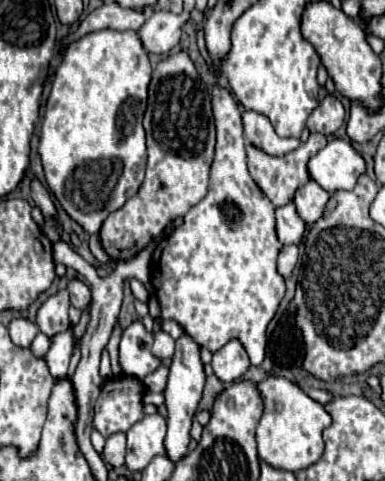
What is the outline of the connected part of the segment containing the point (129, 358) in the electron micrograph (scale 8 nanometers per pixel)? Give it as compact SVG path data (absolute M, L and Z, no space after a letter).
M132 321L120 339L120 365L126 375L144 379L160 367L160 361L152 355L152 333L148 333L142 321Z

